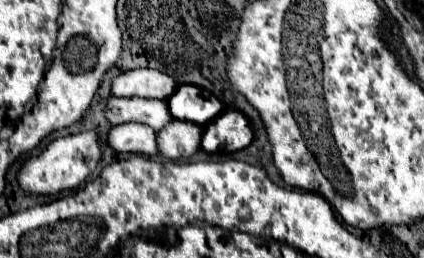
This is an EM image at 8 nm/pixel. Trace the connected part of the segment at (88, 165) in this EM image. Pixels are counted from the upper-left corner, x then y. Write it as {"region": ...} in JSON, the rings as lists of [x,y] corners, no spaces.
{"region":[[[95,131],[61,137],[61,139],[51,141],[39,155],[31,155],[23,161],[23,165],[17,173],[17,183],[19,183],[21,191],[25,191],[25,193],[53,195],[59,191],[79,187],[95,171],[99,161],[101,161],[101,149],[99,149]]]}

